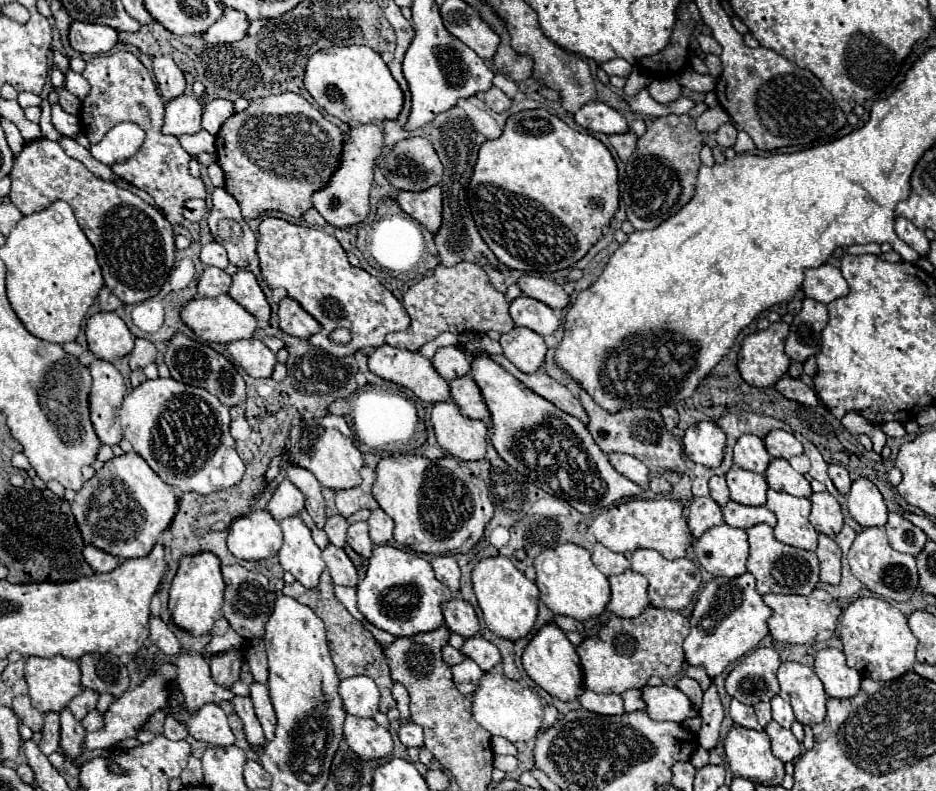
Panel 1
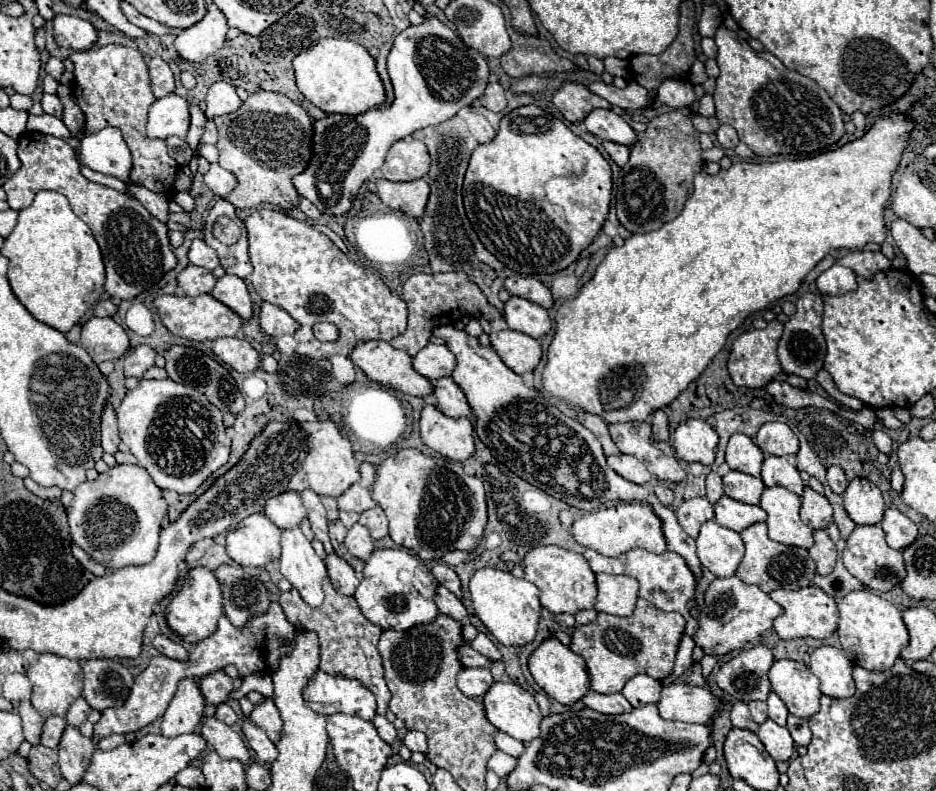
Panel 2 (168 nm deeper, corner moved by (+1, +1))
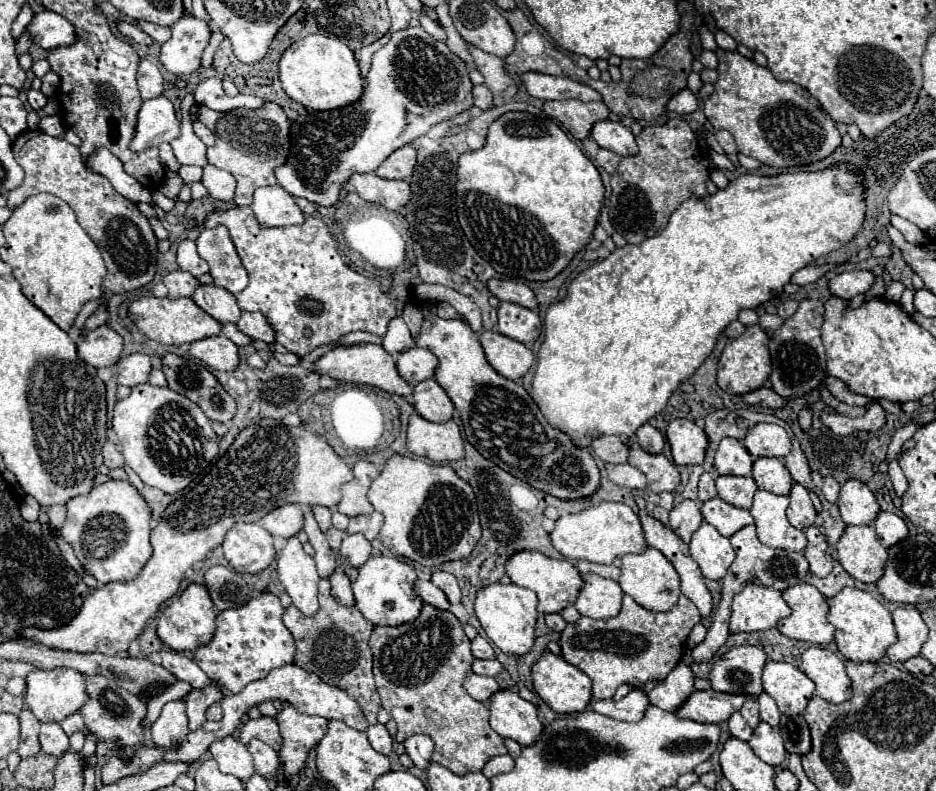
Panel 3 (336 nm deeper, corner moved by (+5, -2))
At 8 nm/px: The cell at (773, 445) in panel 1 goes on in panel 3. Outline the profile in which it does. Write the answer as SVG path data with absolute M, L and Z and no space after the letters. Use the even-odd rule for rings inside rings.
M756 424L744 438L746 450L754 456L788 456L792 450L790 436L778 424Z

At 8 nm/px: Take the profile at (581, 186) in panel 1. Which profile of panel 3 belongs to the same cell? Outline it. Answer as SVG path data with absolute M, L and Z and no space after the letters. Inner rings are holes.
M508 112L500 116L488 128L486 144L480 150L460 156L456 192L458 222L476 252L490 262L496 272L508 278L536 282L550 280L560 274L574 254L588 244L588 238L598 224L604 200L600 172L582 154L578 144L570 140L554 120L528 112Z

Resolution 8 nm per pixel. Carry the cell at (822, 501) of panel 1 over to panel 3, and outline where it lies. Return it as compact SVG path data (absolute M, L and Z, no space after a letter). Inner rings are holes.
M794 484L792 490L790 490L790 506L788 506L788 520L792 526L800 528L800 530L806 530L808 526L814 524L816 520L816 510L814 510L814 504L810 500L810 494L804 486L800 484Z

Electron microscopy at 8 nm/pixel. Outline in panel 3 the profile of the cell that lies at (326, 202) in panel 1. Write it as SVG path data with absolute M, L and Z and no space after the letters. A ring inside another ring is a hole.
M422 28L400 30L396 32L396 44L392 36L390 42L372 56L372 68L364 82L364 96L358 102L338 110L308 112L292 122L290 160L282 168L276 168L276 180L292 196L306 198L316 206L334 206L342 184L346 184L352 174L374 172L394 150L410 144L418 136L426 134L434 124L450 120L470 106L472 80L468 76L466 62Z

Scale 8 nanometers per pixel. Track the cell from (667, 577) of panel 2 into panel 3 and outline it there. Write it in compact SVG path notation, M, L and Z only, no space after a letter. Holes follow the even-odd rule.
M646 548L642 554L626 554L622 556L622 576L620 586L624 594L632 596L640 606L652 610L652 612L668 612L680 598L680 576L676 568L670 564L670 560L658 552L656 548Z

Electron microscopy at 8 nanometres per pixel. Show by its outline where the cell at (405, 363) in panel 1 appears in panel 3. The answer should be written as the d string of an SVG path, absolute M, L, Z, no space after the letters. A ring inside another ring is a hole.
M354 344L354 346L338 346L330 352L326 352L318 362L316 362L316 370L320 374L330 374L336 380L346 380L346 382L354 382L354 384L366 384L366 386L374 386L380 388L384 392L390 394L400 394L410 398L414 388L398 374L396 368L396 360L392 354L388 354L382 346L376 344Z

